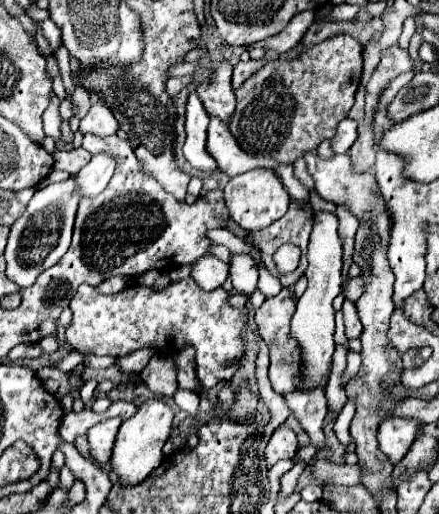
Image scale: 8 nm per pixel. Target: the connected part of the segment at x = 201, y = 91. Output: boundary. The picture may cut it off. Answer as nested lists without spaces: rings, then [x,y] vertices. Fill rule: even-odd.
[[[220,62],[220,66],[214,70],[212,78],[202,82],[196,90],[208,116],[220,118],[226,124],[230,122],[234,108],[236,108],[236,98],[234,98],[230,78],[232,78],[232,64]]]

